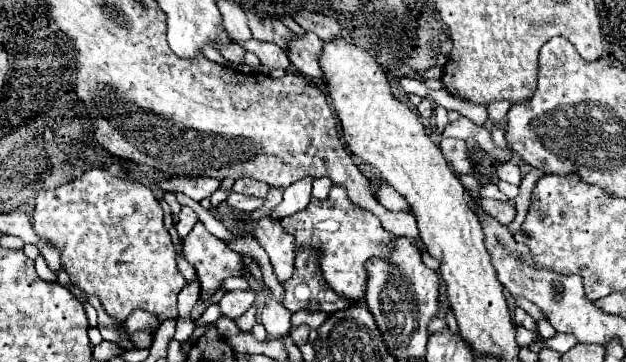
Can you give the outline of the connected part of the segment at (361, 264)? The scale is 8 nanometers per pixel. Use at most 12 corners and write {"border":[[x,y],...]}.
{"border":[[333,186],[281,218],[337,294],[359,306],[367,260],[389,260],[395,234]]}

